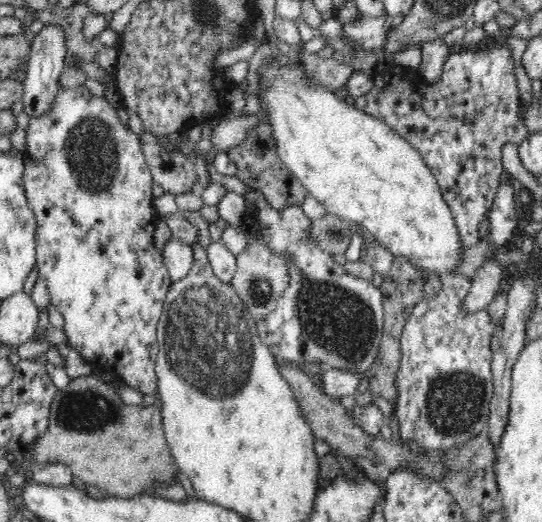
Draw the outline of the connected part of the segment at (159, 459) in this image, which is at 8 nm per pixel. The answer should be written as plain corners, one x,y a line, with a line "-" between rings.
96,375
71,379
68,386
59,389
54,395
48,415
48,429
42,437
32,441
34,449
30,449
30,459
34,459
34,463
38,461
40,465
48,461
62,461
70,468
73,476
84,484
104,489
110,497
134,497
144,493
148,487
153,487
155,481
177,483
179,467
168,449
162,419
160,408
124,405
120,394
116,394
112,386

